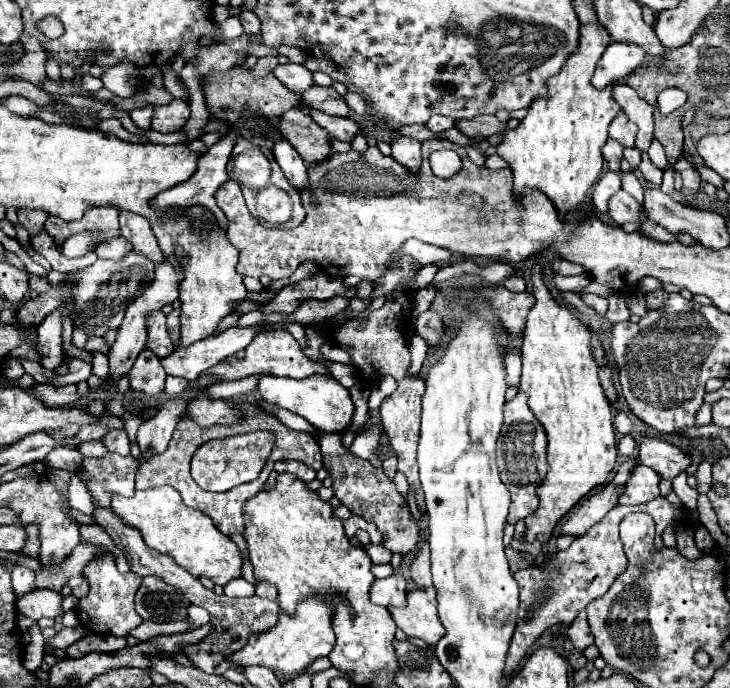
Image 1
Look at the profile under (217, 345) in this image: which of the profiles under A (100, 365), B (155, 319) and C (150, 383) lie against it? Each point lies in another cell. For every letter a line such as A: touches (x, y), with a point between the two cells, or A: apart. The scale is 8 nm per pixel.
A: apart
B: touches (167, 354)
C: touches (162, 367)

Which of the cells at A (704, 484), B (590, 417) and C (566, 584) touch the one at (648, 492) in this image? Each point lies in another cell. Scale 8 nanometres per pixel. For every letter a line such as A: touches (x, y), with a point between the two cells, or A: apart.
A: apart
B: apart
C: touches (638, 504)

